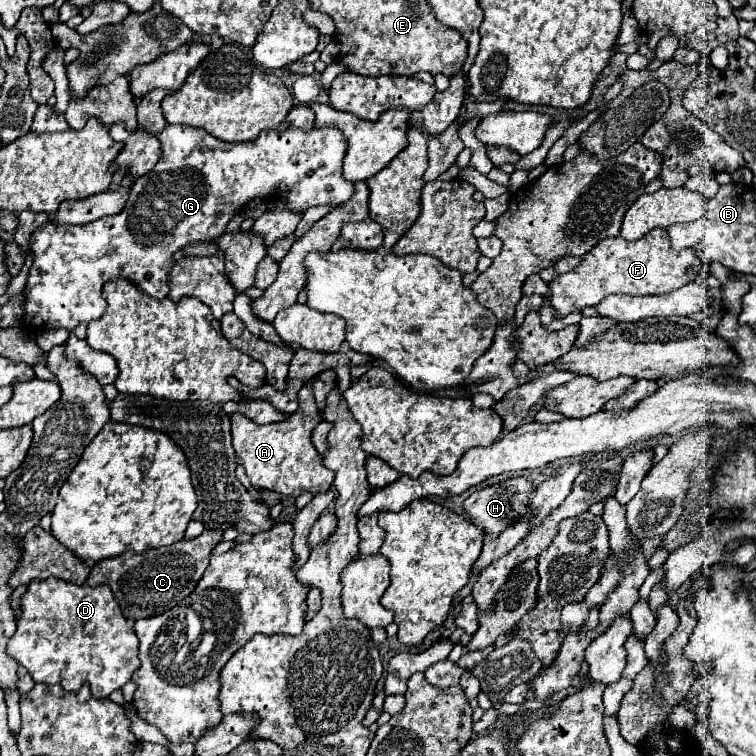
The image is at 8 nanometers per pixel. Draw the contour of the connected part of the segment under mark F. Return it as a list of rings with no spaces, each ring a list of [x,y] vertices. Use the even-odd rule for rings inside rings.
[[[664,228],[650,230],[644,238],[634,242],[624,240],[622,236],[606,238],[600,246],[594,246],[584,258],[584,262],[550,282],[550,304],[556,318],[564,318],[574,310],[600,304],[602,298],[610,294],[630,294],[630,296],[648,296],[648,294],[666,294],[674,292],[692,280],[696,280],[700,268],[704,266],[696,252],[684,248],[680,252],[672,250],[668,232]]]

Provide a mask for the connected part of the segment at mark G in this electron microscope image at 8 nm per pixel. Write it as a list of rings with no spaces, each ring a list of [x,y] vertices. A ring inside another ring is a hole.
[[[176,124],[176,126],[166,126],[160,134],[158,140],[162,144],[162,156],[158,160],[158,164],[144,176],[140,176],[132,190],[130,190],[130,198],[124,206],[124,210],[116,216],[104,216],[100,220],[94,220],[92,224],[84,224],[84,226],[60,226],[56,222],[46,222],[44,226],[40,226],[34,234],[32,234],[32,244],[30,244],[30,252],[34,254],[34,264],[30,268],[30,276],[26,282],[26,316],[23,318],[22,326],[30,324],[31,328],[42,332],[44,328],[66,328],[66,330],[74,330],[80,322],[92,322],[96,318],[100,318],[100,314],[104,314],[104,298],[102,298],[102,286],[108,280],[116,280],[116,278],[126,278],[132,284],[140,286],[140,292],[152,296],[152,298],[166,298],[170,292],[170,282],[168,282],[168,274],[172,270],[172,266],[168,264],[172,260],[172,256],[182,250],[188,244],[194,242],[214,242],[214,238],[220,238],[226,232],[226,224],[228,220],[234,216],[234,212],[242,210],[252,198],[280,198],[286,200],[290,204],[290,208],[294,212],[304,212],[312,206],[320,206],[320,204],[328,204],[332,208],[342,206],[344,202],[348,202],[354,194],[354,182],[344,180],[342,176],[342,160],[346,154],[346,138],[342,134],[340,128],[330,126],[330,128],[310,128],[310,130],[296,130],[296,128],[288,128],[288,130],[262,130],[262,134],[258,134],[256,140],[252,142],[242,142],[242,144],[234,144],[234,142],[224,142],[218,140],[214,136],[210,136],[206,130],[200,128],[192,128],[192,126],[184,126],[184,124]]]

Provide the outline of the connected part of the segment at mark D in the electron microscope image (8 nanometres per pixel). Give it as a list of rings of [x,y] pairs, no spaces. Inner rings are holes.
[[[56,578],[34,580],[28,586],[22,596],[22,616],[18,620],[18,628],[8,642],[8,654],[28,670],[34,682],[60,684],[64,692],[76,692],[84,682],[88,682],[96,698],[108,698],[114,690],[120,690],[140,668],[136,632],[124,618],[110,586],[76,586]]]

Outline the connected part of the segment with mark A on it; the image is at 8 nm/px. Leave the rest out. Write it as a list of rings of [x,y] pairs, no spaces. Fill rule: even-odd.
[[[308,384],[302,386],[298,400],[300,408],[292,416],[288,416],[288,420],[268,426],[258,426],[244,414],[232,414],[234,450],[256,490],[272,490],[284,496],[298,498],[302,492],[328,492],[334,482],[334,472],[322,466],[322,456],[316,452],[310,440],[314,426],[320,422],[320,410]]]

